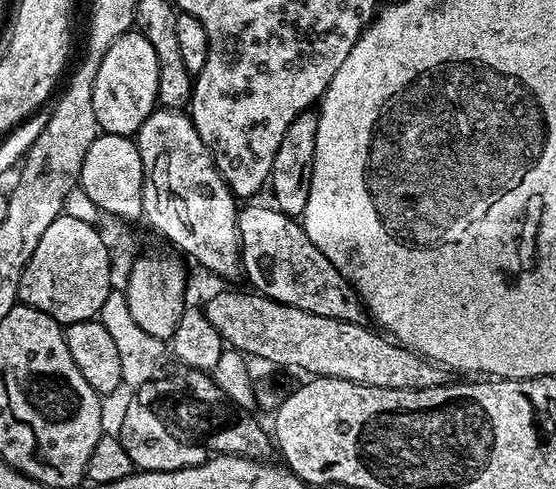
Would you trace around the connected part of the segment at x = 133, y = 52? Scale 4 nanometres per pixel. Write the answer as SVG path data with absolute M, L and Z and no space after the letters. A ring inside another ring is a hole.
M131 29L113 41L93 81L93 113L97 113L100 132L108 135L134 136L140 125L156 110L157 53L145 36Z

